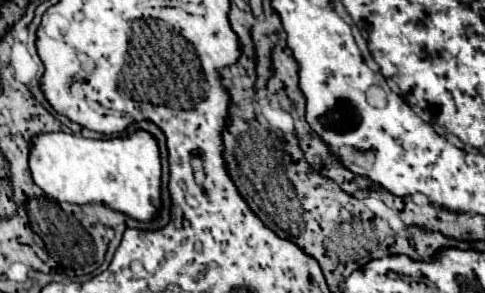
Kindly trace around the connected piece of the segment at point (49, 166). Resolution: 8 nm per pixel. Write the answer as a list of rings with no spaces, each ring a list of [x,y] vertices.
[[[68,132],[34,134],[28,164],[34,182],[58,202],[106,204],[136,220],[152,220],[160,208],[160,152],[148,132],[114,140],[90,140]]]

